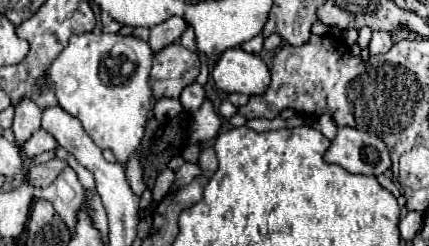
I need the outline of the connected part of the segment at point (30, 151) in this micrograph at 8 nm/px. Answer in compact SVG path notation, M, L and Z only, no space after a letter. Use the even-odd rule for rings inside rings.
M41 127L41 131L37 131L37 135L29 137L27 147L25 147L25 155L31 159L31 157L35 157L35 155L39 155L39 153L43 153L43 151L53 151L53 149L55 149L55 139L53 139L53 135L49 135L49 133Z

